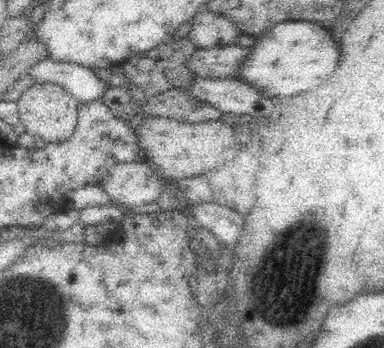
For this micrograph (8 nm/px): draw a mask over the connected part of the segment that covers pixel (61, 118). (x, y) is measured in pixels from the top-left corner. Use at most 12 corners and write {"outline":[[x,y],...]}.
{"outline":[[28,83],[16,102],[39,144],[69,140],[81,103],[63,87]]}

